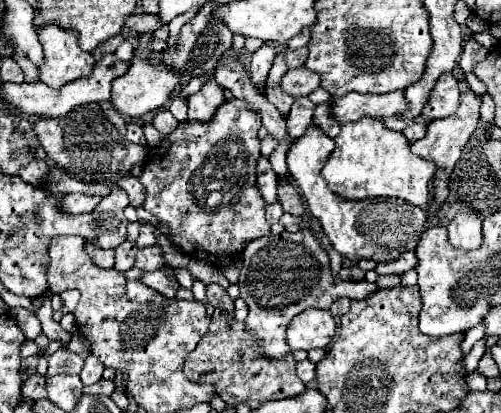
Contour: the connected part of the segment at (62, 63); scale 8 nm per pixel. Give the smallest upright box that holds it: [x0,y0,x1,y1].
[38,25,94,89]

